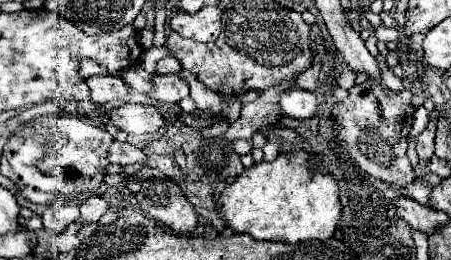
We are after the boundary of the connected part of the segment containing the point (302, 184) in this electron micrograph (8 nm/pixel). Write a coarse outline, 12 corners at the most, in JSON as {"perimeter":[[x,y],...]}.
{"perimeter":[[306,151],[256,163],[220,195],[258,241],[326,241],[336,177]]}

